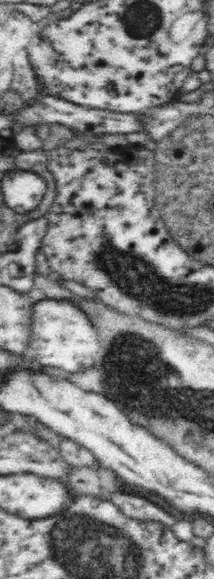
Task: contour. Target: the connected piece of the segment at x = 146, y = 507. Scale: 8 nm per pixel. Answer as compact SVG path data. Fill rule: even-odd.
M115 493L113 503L129 517L129 519L139 519L139 521L157 521L167 527L175 525L177 519L169 513L165 513L161 507L153 505L151 501L135 495L125 495L125 493Z

